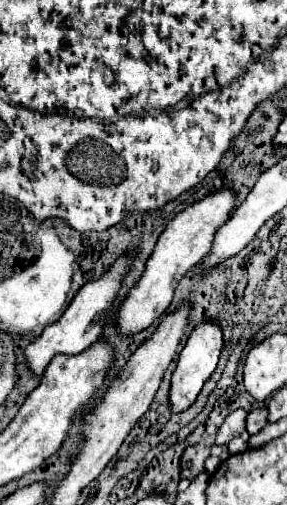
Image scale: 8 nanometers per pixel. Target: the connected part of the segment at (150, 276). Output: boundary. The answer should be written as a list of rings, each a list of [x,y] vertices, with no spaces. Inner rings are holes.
[[[221,187],[213,193],[209,193],[207,197],[203,197],[201,201],[189,205],[187,209],[177,213],[173,217],[173,221],[169,221],[169,225],[165,227],[165,231],[161,233],[161,237],[155,245],[153,255],[147,261],[143,277],[129,291],[127,299],[121,303],[121,307],[117,311],[117,325],[119,325],[121,333],[125,333],[125,335],[139,333],[165,313],[165,309],[169,307],[169,303],[173,299],[173,291],[175,291],[179,279],[183,279],[183,275],[211,251],[215,233],[221,227],[221,223],[225,223],[225,219],[229,219],[229,215],[233,213],[235,201],[237,201],[237,195],[233,195],[231,187]]]

